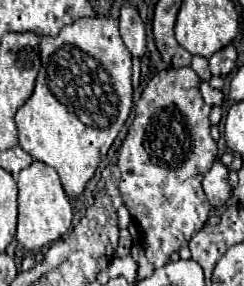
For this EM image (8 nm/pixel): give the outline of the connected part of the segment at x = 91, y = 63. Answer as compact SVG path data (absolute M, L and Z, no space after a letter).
M82 17L82 19L76 19L72 25L66 25L60 29L60 33L56 37L40 37L40 61L42 61L42 67L40 67L40 73L38 73L38 79L36 79L36 87L34 87L34 93L32 97L16 111L16 127L18 127L18 139L20 139L20 147L32 155L32 159L38 159L50 167L54 167L60 175L60 181L62 181L62 187L66 191L66 195L70 197L78 197L82 191L84 191L84 185L92 179L100 159L108 153L108 149L112 147L114 139L118 137L120 133L120 127L124 127L128 115L130 115L130 109L132 109L132 85L130 85L130 77L132 77L132 57L128 55L128 49L124 47L122 39L120 39L120 33L118 33L118 19L114 17Z

